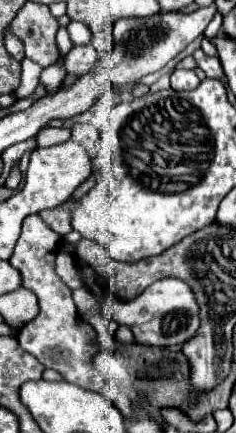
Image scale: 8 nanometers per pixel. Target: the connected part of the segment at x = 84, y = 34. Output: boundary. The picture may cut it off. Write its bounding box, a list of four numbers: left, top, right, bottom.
[68,22,90,46]

